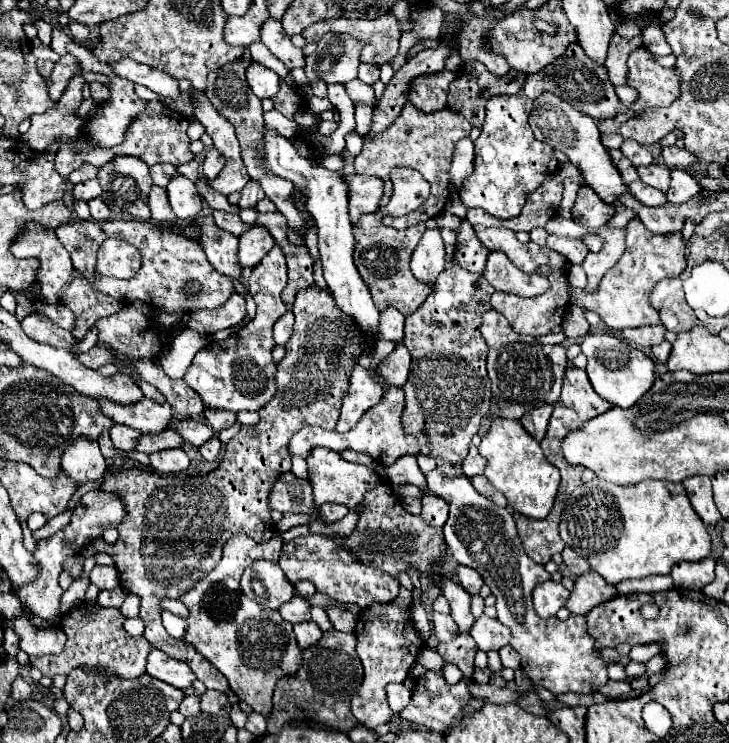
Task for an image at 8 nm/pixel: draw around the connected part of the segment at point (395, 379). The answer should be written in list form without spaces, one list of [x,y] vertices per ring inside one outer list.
[[[402,344],[394,348],[382,362],[380,362],[380,374],[384,374],[386,382],[392,386],[404,386],[410,372],[410,354],[408,348]]]

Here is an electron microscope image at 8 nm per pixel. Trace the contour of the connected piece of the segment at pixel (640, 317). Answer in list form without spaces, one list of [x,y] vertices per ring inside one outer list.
[[[632,218],[626,226],[626,250],[616,262],[616,266],[612,266],[604,274],[598,292],[584,300],[584,292],[580,288],[570,288],[572,304],[582,306],[586,310],[594,310],[614,330],[660,324],[656,310],[652,310],[652,304],[648,302],[648,294],[652,292],[652,286],[656,286],[656,282],[684,272],[686,268],[684,250],[686,246],[682,242],[682,232],[652,234],[650,230],[644,228],[640,218]]]

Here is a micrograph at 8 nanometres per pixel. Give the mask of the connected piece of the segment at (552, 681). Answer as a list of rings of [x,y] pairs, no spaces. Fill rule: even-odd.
[[[440,470],[426,474],[428,490],[444,498],[450,506],[450,516],[444,524],[444,538],[450,554],[458,564],[476,568],[496,596],[498,620],[512,630],[510,646],[522,656],[522,670],[536,686],[552,694],[590,694],[608,682],[606,666],[618,658],[610,648],[594,652],[594,638],[588,634],[586,618],[571,614],[566,622],[556,616],[547,620],[538,618],[530,602],[530,588],[538,584],[538,576],[550,576],[542,564],[536,564],[524,552],[516,522],[506,508],[496,506],[490,498],[478,494],[464,474],[450,476]]]

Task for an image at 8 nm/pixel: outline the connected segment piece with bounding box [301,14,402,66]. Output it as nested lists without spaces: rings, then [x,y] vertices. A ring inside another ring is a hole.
[[[392,14],[376,20],[326,20],[306,28],[301,35],[307,43],[317,43],[328,32],[344,32],[364,42],[362,62],[382,66],[390,62],[398,52],[400,28]]]

